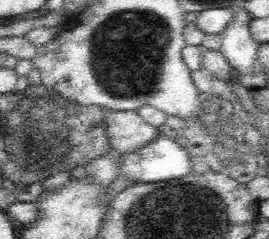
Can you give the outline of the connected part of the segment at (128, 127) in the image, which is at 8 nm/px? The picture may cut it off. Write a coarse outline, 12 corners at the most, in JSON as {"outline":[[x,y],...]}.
{"outline":[[107,110],[109,144],[134,153],[160,134],[134,110]]}

